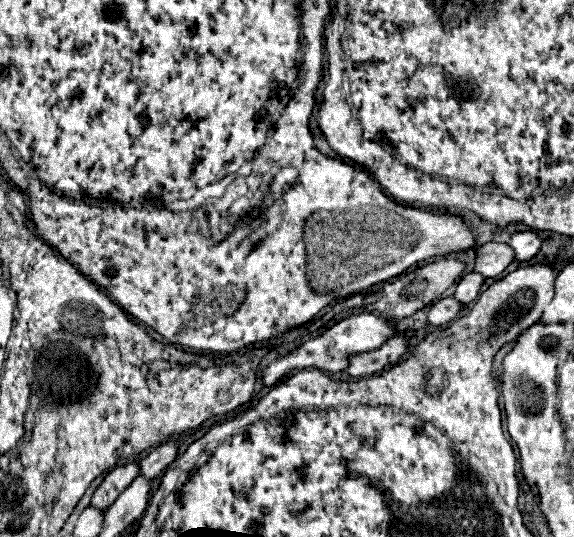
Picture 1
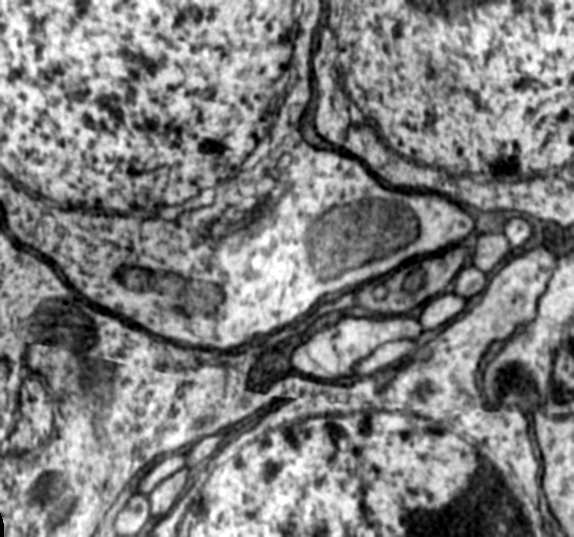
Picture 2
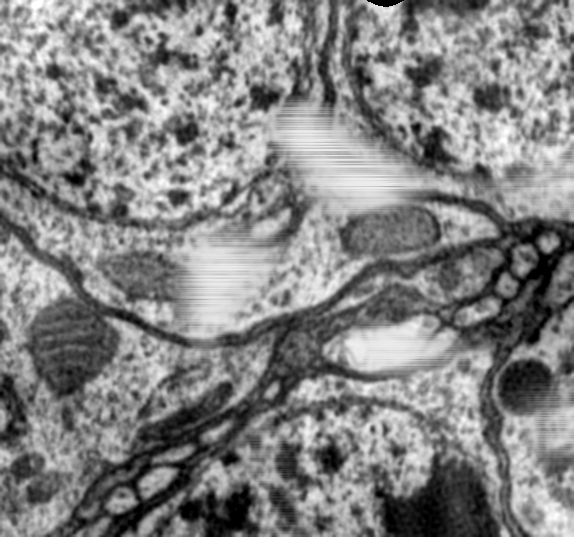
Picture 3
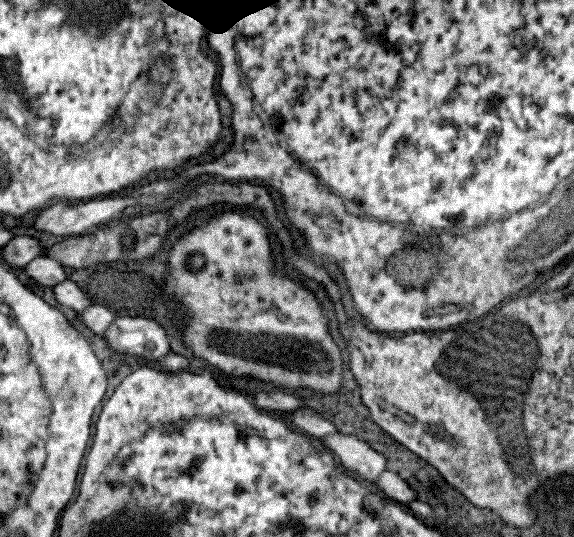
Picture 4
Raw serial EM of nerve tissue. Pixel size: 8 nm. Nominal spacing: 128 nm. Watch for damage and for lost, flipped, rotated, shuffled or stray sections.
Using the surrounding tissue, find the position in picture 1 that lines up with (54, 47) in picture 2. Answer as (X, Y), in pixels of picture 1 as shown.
(86, 58)

